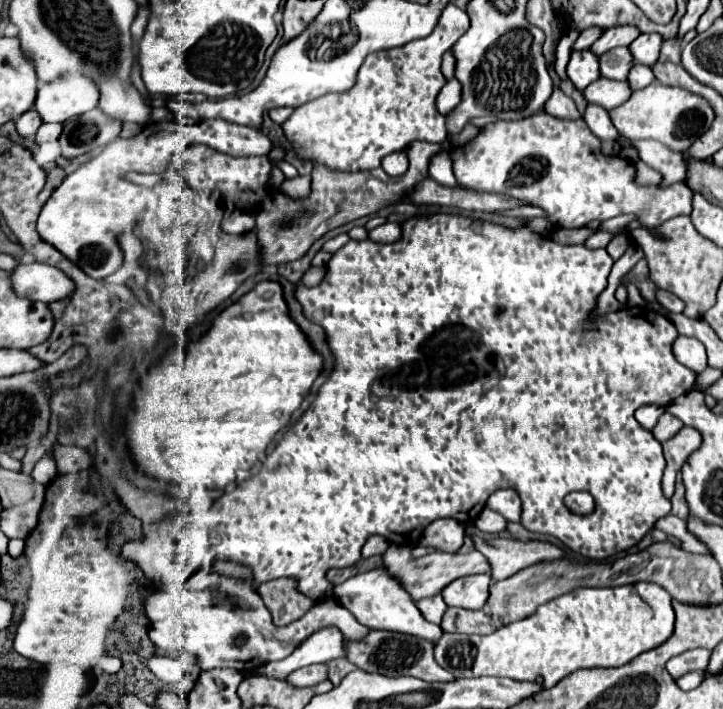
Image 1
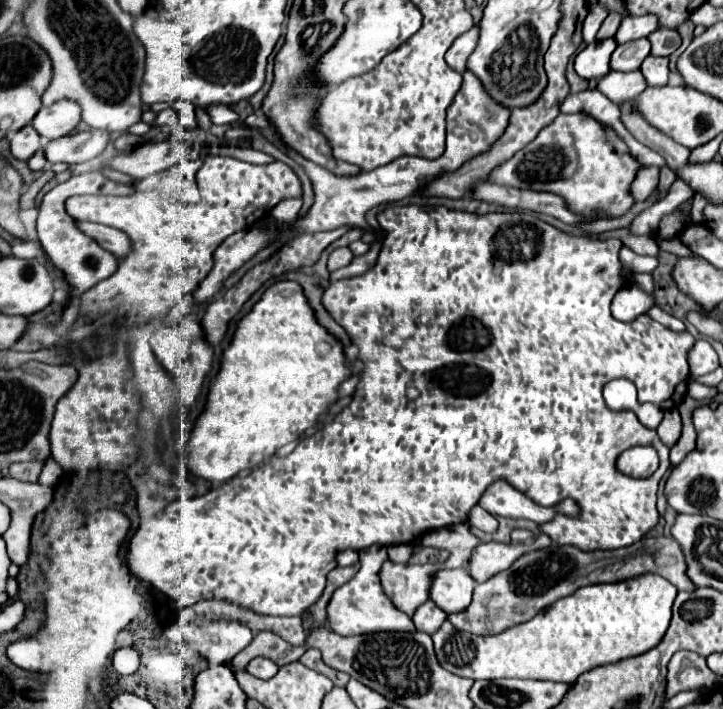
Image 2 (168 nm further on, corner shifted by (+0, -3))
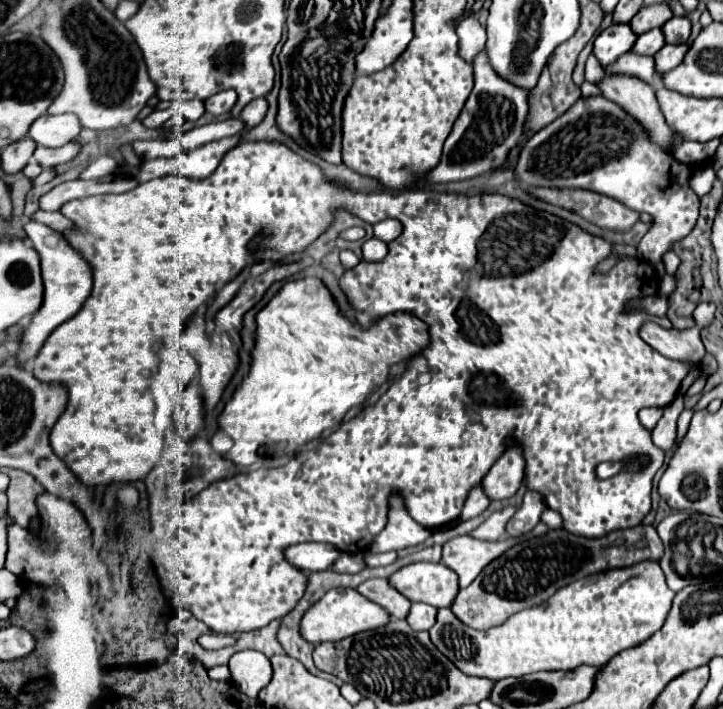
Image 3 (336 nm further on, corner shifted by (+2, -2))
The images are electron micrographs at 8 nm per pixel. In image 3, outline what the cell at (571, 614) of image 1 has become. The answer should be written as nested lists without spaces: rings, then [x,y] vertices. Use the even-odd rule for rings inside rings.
[[[641,561],[627,569],[611,569],[603,575],[591,575],[583,577],[579,581],[569,583],[567,587],[561,587],[553,597],[549,597],[547,603],[541,603],[539,607],[523,609],[515,615],[511,615],[503,625],[491,627],[489,631],[477,631],[467,627],[463,621],[459,621],[451,609],[439,609],[437,611],[437,623],[429,629],[431,641],[435,647],[449,657],[457,669],[461,669],[467,675],[475,677],[487,677],[493,681],[505,679],[505,677],[519,677],[525,673],[535,671],[553,671],[553,669],[575,669],[577,665],[605,665],[611,657],[617,653],[641,645],[645,639],[649,639],[655,631],[661,629],[675,593],[667,587],[665,575],[655,561]]]

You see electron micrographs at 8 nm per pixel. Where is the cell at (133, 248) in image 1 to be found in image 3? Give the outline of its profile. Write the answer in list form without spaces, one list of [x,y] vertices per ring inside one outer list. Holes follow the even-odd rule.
[[[37,209],[37,211],[33,213],[31,219],[33,219],[33,221],[39,221],[39,223],[43,223],[43,225],[47,225],[47,227],[59,231],[59,233],[65,231],[65,229],[71,229],[71,227],[73,227],[71,221],[67,221],[59,211],[57,211],[57,213],[49,213],[49,211],[41,211],[41,209]]]

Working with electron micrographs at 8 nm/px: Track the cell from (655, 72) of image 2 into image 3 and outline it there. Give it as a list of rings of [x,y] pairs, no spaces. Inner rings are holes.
[[[681,43],[681,45],[665,45],[657,55],[655,55],[655,63],[657,63],[657,73],[665,73],[665,71],[671,71],[673,67],[677,67],[685,53],[689,51],[689,45],[687,43]]]

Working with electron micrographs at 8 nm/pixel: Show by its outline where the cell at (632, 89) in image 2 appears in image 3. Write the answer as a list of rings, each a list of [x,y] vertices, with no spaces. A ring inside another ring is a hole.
[[[625,53],[621,55],[611,67],[611,73],[625,73],[625,75],[633,75],[639,77],[647,83],[655,83],[655,57],[641,57],[637,53]]]

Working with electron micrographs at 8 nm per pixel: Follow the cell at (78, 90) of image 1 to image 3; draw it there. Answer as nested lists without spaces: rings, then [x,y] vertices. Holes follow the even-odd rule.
[[[41,115],[29,129],[29,137],[37,145],[45,147],[61,147],[69,141],[75,141],[75,137],[81,131],[81,123],[75,115]]]

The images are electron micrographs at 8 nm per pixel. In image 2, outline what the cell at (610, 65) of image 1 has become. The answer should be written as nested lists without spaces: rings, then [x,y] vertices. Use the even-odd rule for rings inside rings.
[[[639,38],[617,46],[615,52],[611,54],[611,70],[623,70],[623,72],[637,70],[641,62],[649,56],[649,48],[651,44],[647,38]]]

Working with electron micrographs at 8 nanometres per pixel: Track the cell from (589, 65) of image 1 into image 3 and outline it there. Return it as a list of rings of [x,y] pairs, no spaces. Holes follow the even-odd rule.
[[[613,23],[611,27],[599,33],[599,37],[595,39],[593,53],[597,55],[599,63],[607,67],[613,61],[617,61],[619,55],[631,51],[631,45],[635,41],[637,41],[637,35],[631,31],[629,23]]]

